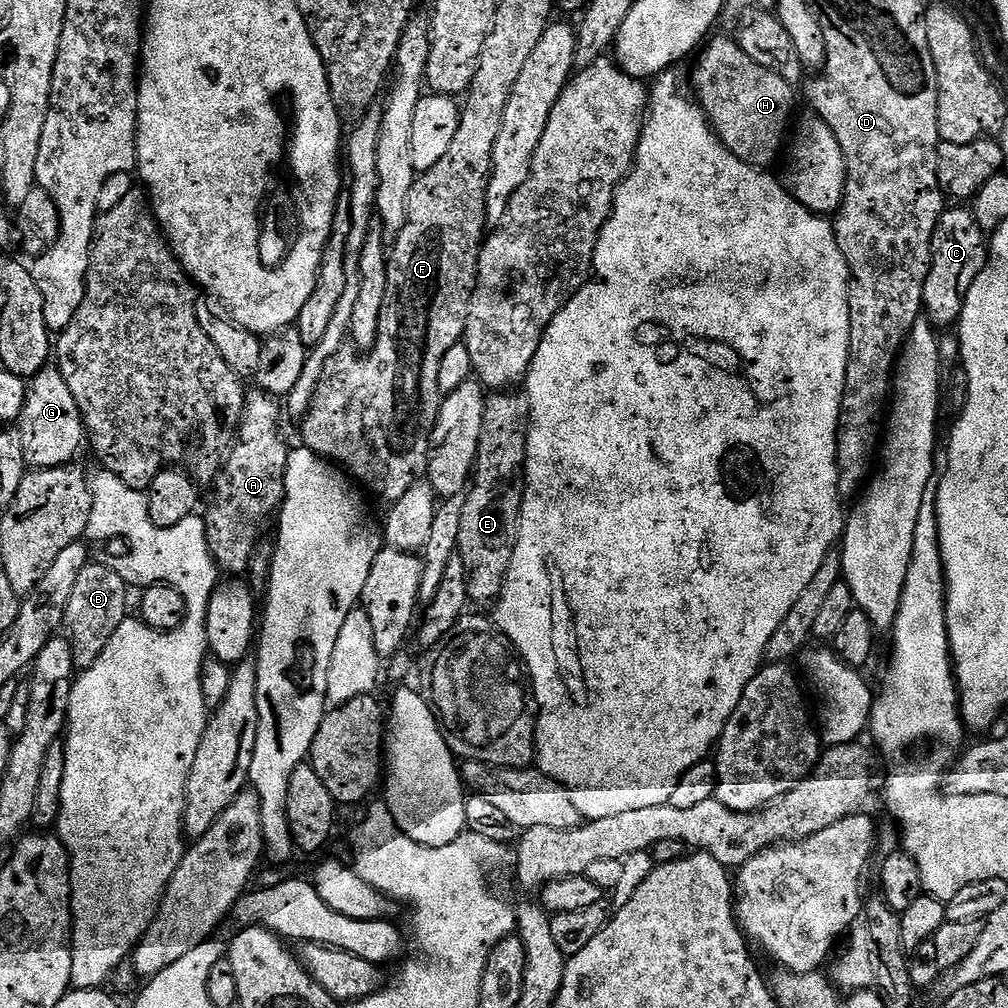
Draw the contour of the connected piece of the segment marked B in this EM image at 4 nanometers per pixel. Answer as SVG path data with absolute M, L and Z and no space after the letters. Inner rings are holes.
M90 562L84 567L82 574L78 574L78 582L74 585L74 591L70 593L70 603L66 606L63 631L70 642L77 670L94 666L102 650L106 650L106 642L114 638L114 630L126 623L127 616L124 615L128 612L129 585L124 583L115 567L104 564Z

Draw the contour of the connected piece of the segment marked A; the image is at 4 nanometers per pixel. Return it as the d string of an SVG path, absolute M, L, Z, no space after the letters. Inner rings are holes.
M259 390L247 393L240 430L214 481L208 512L203 513L206 538L217 569L228 572L224 574L232 578L243 577L251 569L252 560L258 555L260 535L268 519L273 519L284 503L284 475L290 448L284 445L280 416L282 420L282 404L277 397Z

